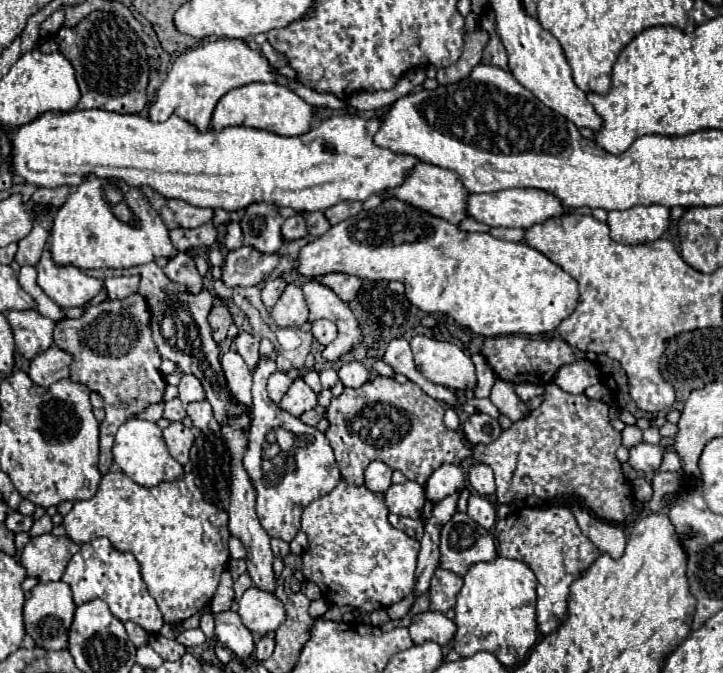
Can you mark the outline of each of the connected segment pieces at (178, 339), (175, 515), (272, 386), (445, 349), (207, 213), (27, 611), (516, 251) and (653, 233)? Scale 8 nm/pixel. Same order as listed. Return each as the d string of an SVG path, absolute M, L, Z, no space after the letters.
M156 262L136 266L132 270L122 270L122 274L140 274L140 288L138 292L146 296L148 308L152 312L152 336L158 346L158 352L162 358L168 358L178 364L178 368L186 374L194 374L200 378L206 400L214 408L214 416L218 424L226 422L226 414L238 414L242 408L232 402L232 396L226 388L226 378L220 368L220 350L218 344L212 340L212 330L208 324L208 314L214 302L214 296L208 290L202 290L200 294L188 294L184 286L168 280L162 272L162 268L156 266Z
M108 472L102 478L94 498L74 502L74 508L64 516L64 526L68 538L76 544L106 536L116 550L132 552L140 562L142 578L148 586L150 596L156 600L164 622L172 626L178 626L210 604L212 596L216 594L220 576L230 562L228 512L224 508L218 508L214 502L206 500L202 492L198 492L198 486L194 484L194 474L190 472L172 482L162 482L154 488L144 488L122 472Z
M276 370L276 372L268 378L268 386L266 386L266 390L268 390L268 394L270 394L270 398L272 398L274 402L280 402L282 396L288 392L290 386L292 386L292 380L290 380L284 372Z
M426 336L410 340L416 368L434 384L454 390L472 390L476 384L474 364L456 344L440 342Z
M142 186L140 190L148 196L150 204L164 218L164 224L170 230L172 228L198 228L204 222L210 222L214 218L212 208L196 208L184 200L168 200L148 186Z
M38 582L32 588L30 598L24 602L24 626L26 632L34 638L36 646L44 650L64 650L68 644L68 628L72 624L74 608L72 592L66 582Z
M384 198L382 204L370 212L362 210L358 216L332 226L324 236L306 244L298 254L298 270L308 278L318 278L330 272L354 274L366 280L398 280L406 286L406 298L422 312L442 312L452 316L458 324L482 336L504 334L544 334L552 332L564 318L568 318L578 302L578 284L558 264L548 260L542 252L524 242L498 240L486 232L462 232L458 226L432 216L398 198Z
M632 206L628 210L612 210L608 212L606 224L610 226L610 236L622 244L636 244L636 242L652 242L658 240L670 224L670 208L666 206Z

